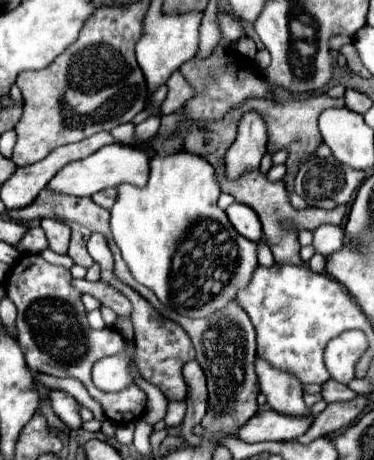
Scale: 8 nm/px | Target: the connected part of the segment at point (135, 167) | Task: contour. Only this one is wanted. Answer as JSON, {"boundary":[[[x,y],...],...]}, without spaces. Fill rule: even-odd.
{"boundary":[[[113,143],[113,145],[101,147],[93,155],[87,155],[85,159],[77,159],[73,163],[67,163],[45,185],[45,189],[53,191],[53,193],[85,197],[85,195],[93,195],[97,191],[103,191],[107,187],[117,187],[119,183],[131,183],[131,185],[143,187],[147,183],[147,175],[149,175],[149,159],[147,159],[147,155],[141,149],[129,147],[129,145],[121,145],[121,143]]]}

